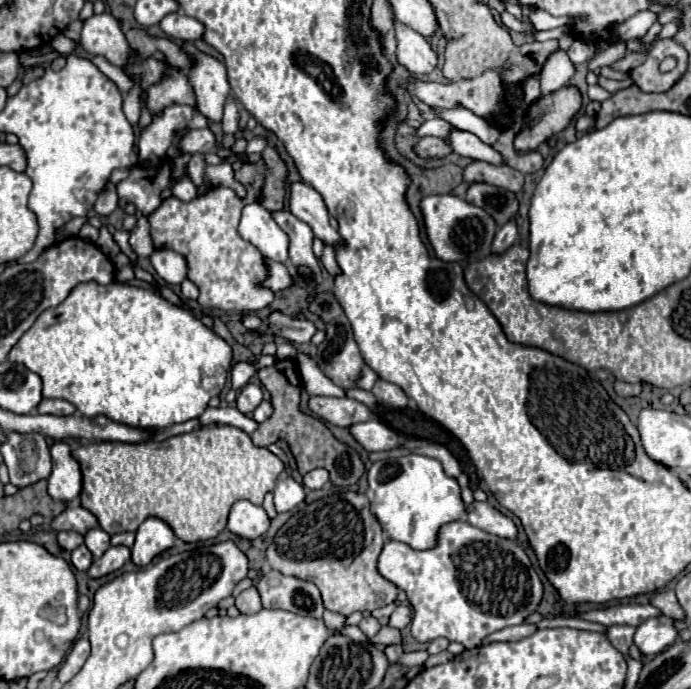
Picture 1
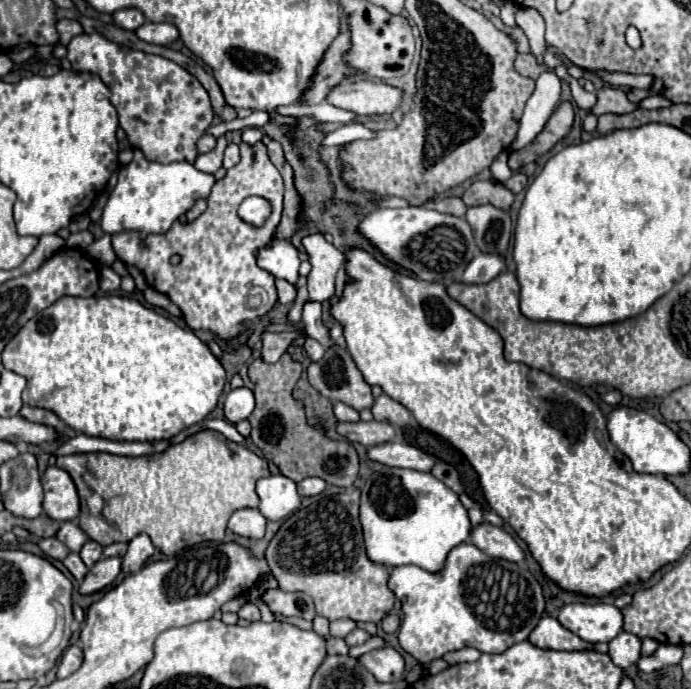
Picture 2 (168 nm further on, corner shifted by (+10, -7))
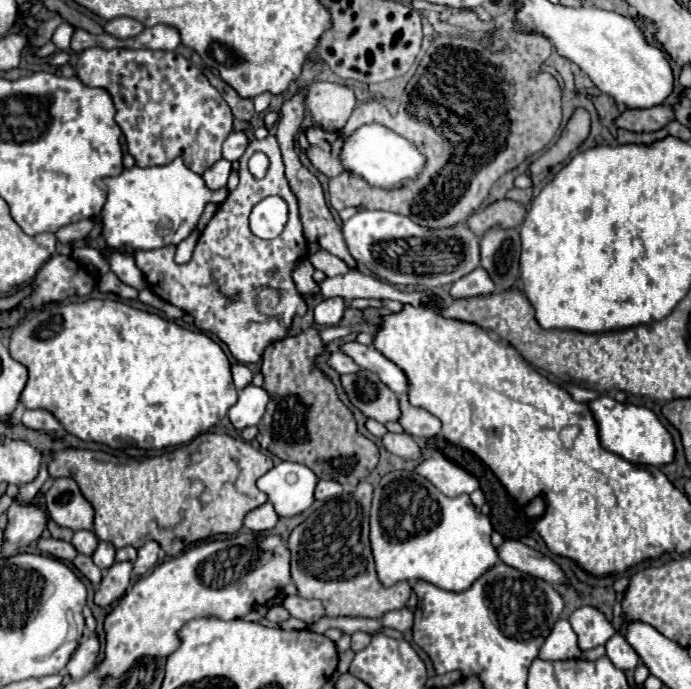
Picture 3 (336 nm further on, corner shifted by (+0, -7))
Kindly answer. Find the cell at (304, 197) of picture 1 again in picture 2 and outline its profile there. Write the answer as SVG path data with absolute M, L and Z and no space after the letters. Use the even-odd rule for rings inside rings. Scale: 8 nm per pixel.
M310 234L302 240L312 272L308 274L308 292L312 302L326 302L334 296L334 278L344 264L344 254L336 250L322 234Z

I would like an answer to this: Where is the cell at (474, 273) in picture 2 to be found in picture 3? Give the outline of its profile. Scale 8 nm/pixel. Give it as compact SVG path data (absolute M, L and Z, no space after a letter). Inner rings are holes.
M478 266L474 272L460 278L452 286L450 294L454 298L468 298L468 296L486 296L486 294L492 294L494 290L496 290L496 284L490 280L490 276L486 276L486 270Z

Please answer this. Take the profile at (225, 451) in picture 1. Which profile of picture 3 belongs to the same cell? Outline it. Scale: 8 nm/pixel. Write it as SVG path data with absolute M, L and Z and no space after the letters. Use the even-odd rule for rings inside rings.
M206 432L182 448L152 458L128 458L96 450L68 448L54 454L50 476L58 478L70 474L78 482L84 498L94 506L94 532L100 540L114 544L114 548L124 548L128 544L140 548L148 540L156 540L168 556L176 556L186 546L210 536L236 534L244 516L268 500L268 496L258 490L256 480L272 466L274 462L250 442L236 440L228 434Z

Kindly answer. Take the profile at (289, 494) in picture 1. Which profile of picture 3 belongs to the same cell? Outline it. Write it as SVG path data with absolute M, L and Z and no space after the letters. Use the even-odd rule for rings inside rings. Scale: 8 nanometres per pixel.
M280 462L258 480L258 488L268 494L278 516L292 518L312 506L316 482L316 474L304 464Z

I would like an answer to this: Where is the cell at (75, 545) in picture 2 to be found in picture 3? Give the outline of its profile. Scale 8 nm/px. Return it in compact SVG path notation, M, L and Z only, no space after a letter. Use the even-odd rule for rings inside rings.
M78 530L78 532L74 532L72 544L80 554L90 556L98 546L98 538L96 538L96 534L92 530Z

